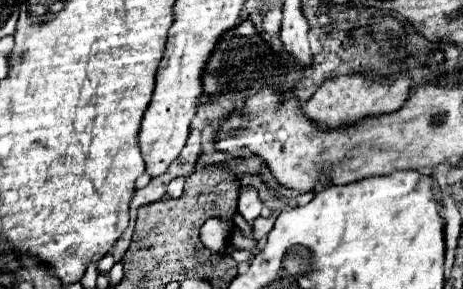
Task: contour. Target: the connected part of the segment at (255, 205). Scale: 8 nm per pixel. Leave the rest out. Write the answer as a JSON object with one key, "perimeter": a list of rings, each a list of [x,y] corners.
{"perimeter":[[[247,187],[247,189],[241,193],[241,197],[239,197],[239,213],[241,213],[241,217],[243,217],[247,223],[253,223],[253,221],[259,217],[261,207],[263,207],[263,203],[261,203],[257,191],[255,191],[253,187]]]}

